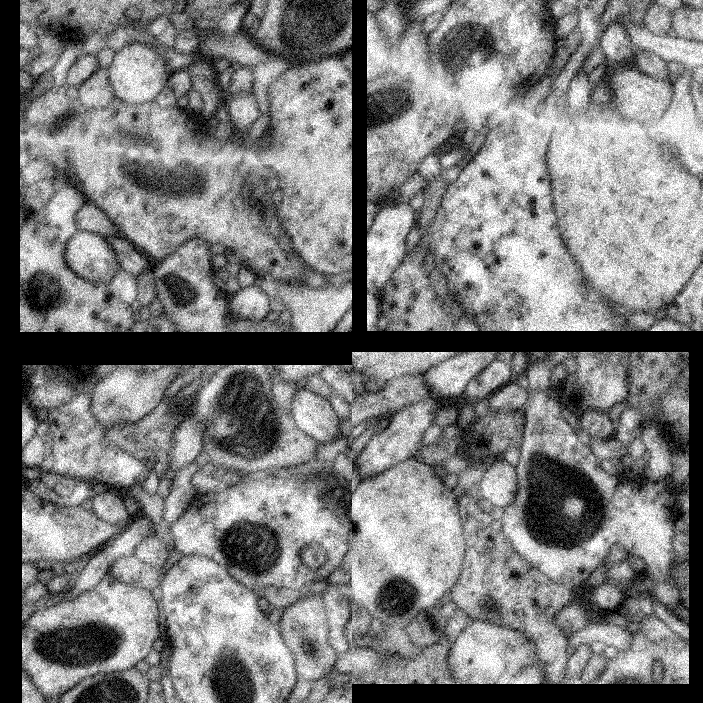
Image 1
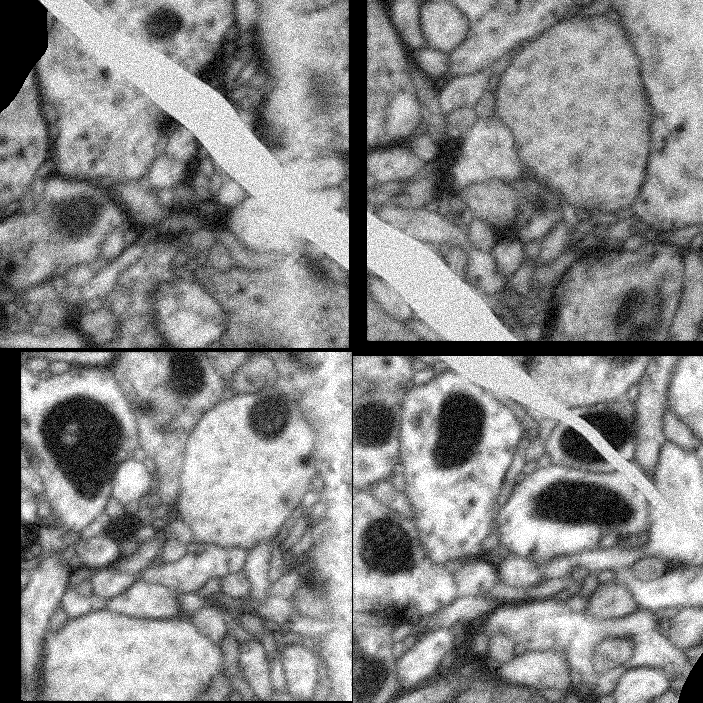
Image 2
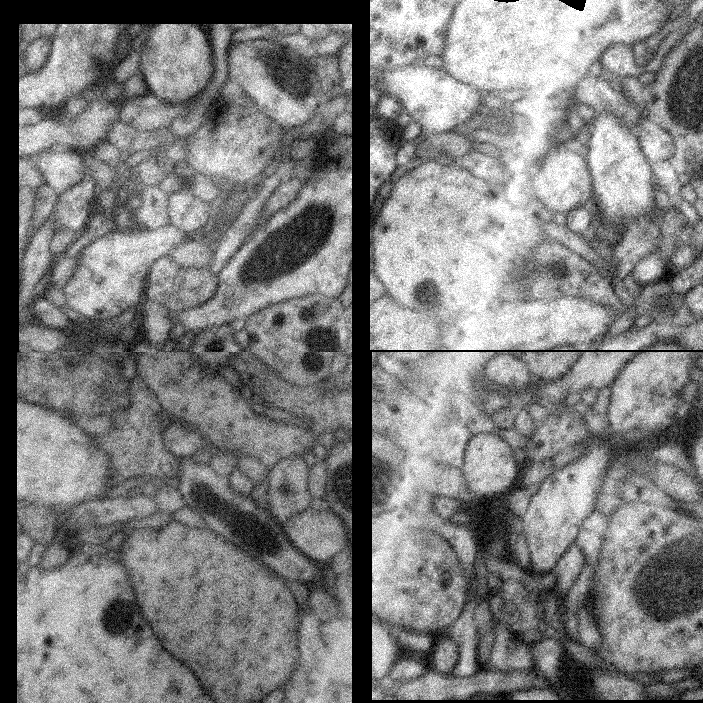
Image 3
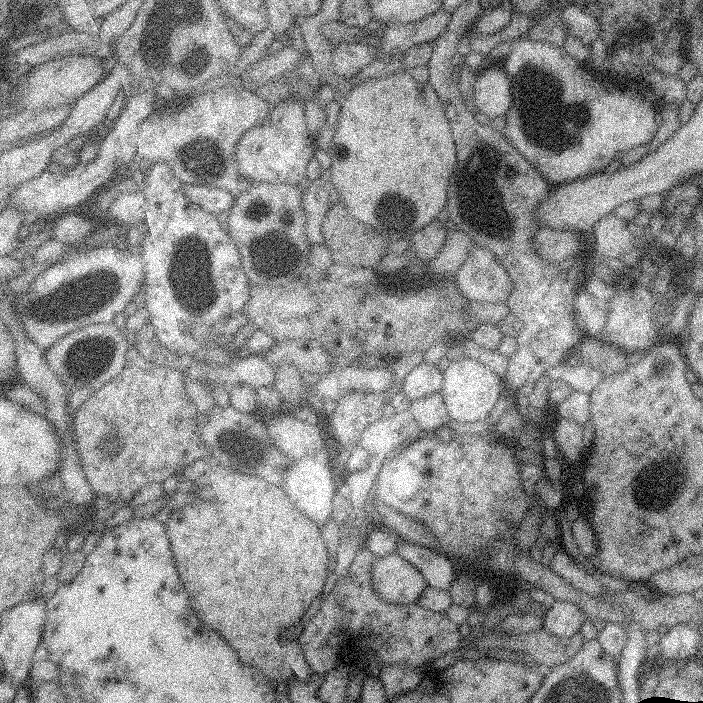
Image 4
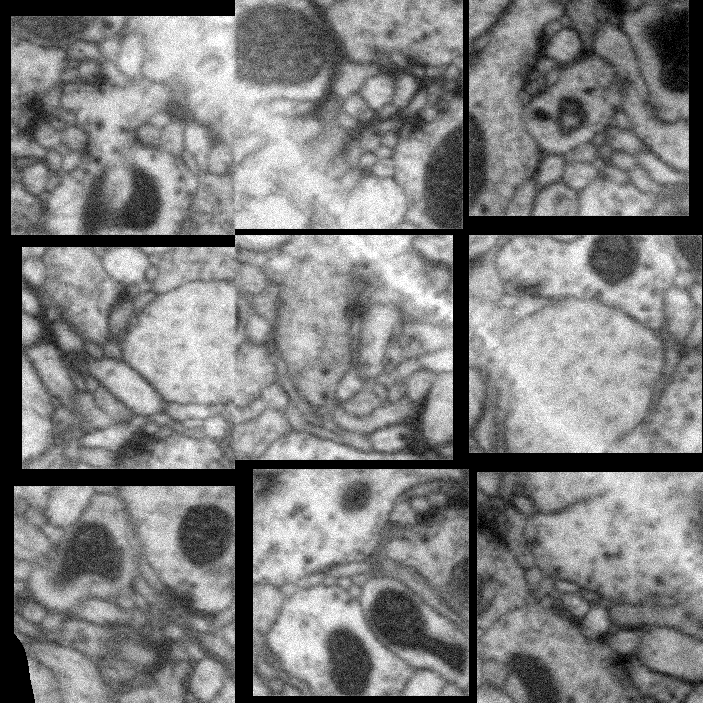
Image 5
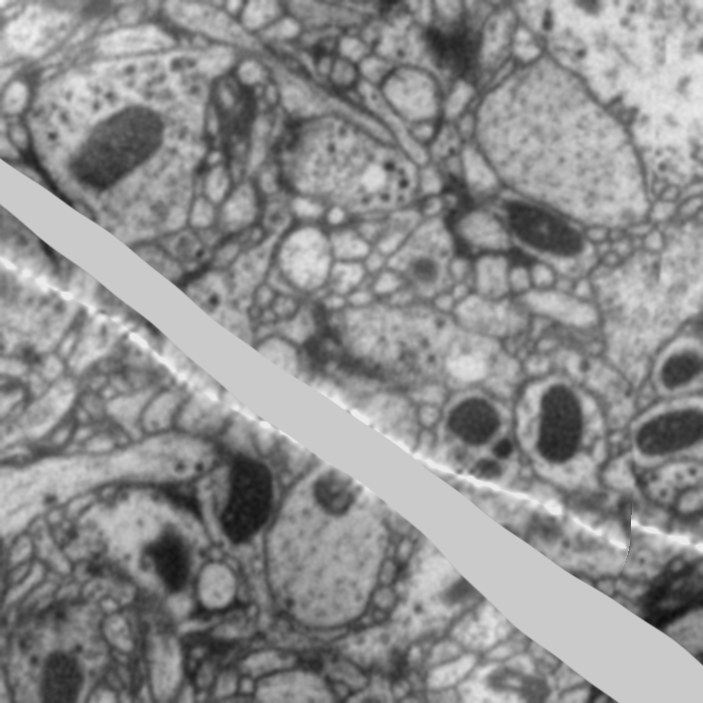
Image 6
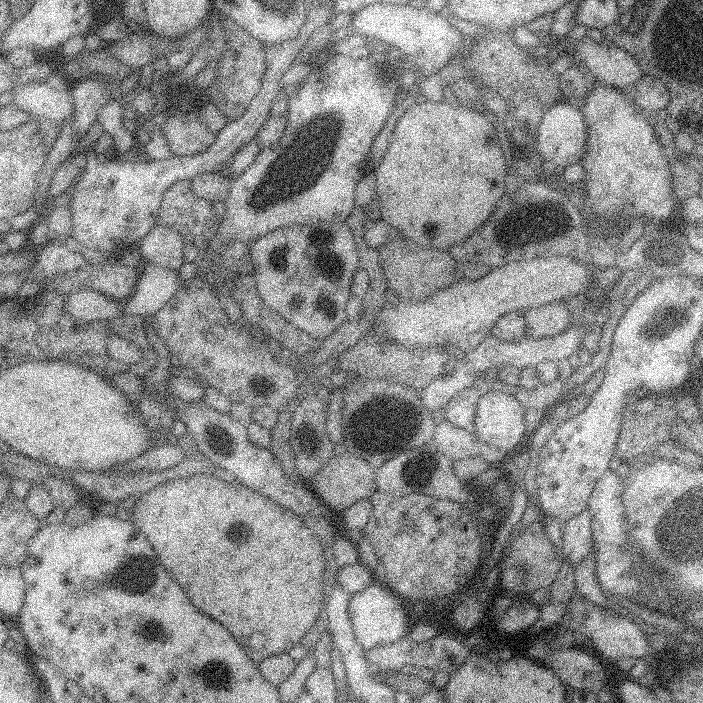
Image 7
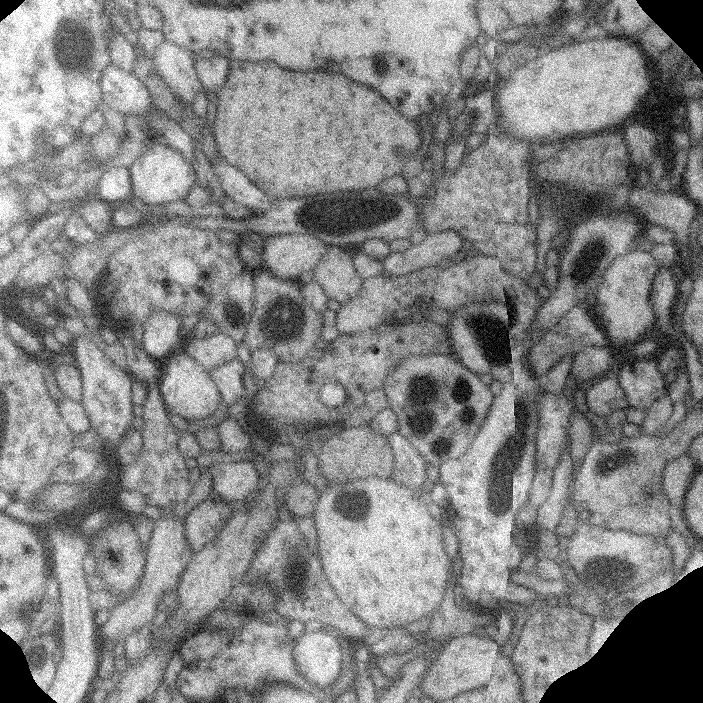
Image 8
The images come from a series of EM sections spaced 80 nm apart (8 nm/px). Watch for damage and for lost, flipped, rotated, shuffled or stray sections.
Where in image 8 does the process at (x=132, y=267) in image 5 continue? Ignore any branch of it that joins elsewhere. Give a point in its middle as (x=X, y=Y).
(x=317, y=656)

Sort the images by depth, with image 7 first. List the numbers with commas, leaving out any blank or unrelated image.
7, 3, 8, 6, 4, 2, 1, 5

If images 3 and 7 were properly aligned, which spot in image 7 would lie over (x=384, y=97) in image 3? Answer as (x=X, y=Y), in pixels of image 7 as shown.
(x=378, y=43)

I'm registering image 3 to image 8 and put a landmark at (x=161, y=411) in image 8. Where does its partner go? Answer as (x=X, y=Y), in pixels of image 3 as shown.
(x=521, y=473)

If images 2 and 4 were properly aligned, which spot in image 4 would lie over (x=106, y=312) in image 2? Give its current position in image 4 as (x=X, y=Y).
(x=562, y=252)

